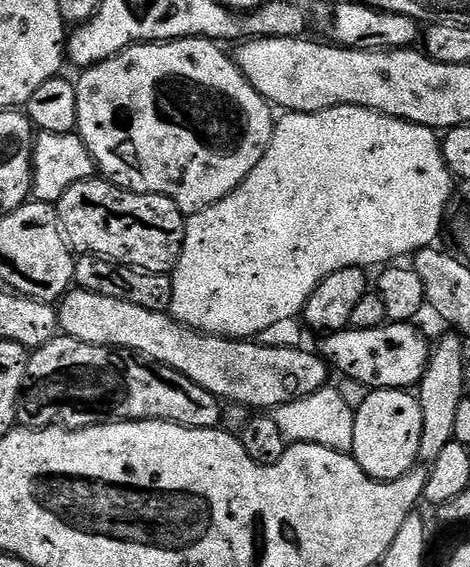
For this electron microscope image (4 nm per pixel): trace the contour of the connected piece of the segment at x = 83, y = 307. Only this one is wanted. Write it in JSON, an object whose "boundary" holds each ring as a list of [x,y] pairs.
{"boundary":[[[79,289],[69,290],[58,303],[58,327],[63,334],[90,345],[119,349],[125,353],[135,353],[145,360],[161,363],[178,373],[182,373],[194,385],[202,385],[211,395],[221,401],[229,399],[244,407],[260,407],[261,412],[310,397],[329,386],[330,365],[315,350],[306,351],[303,346],[296,348],[268,348],[259,341],[246,339],[223,339],[220,335],[205,335],[192,327],[177,323],[171,314],[163,311],[142,309],[142,305],[130,305],[130,301],[114,301],[114,297],[102,297],[102,293],[90,293]]]}

